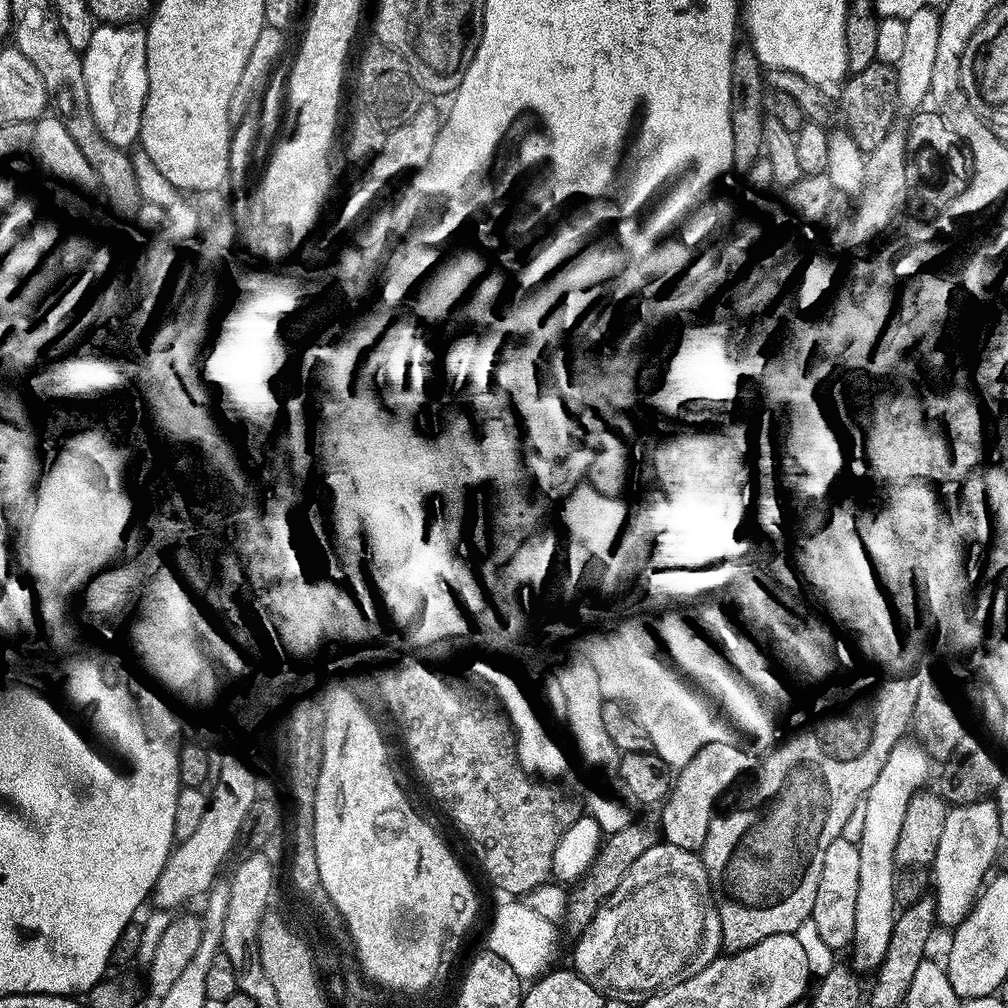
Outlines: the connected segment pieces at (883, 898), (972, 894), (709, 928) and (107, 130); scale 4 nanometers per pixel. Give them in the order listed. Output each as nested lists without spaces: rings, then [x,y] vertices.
[[[905,738],[890,750],[890,758],[886,766],[882,766],[882,774],[878,774],[878,782],[870,786],[868,795],[862,805],[866,818],[863,819],[862,834],[856,848],[859,855],[858,896],[854,911],[854,930],[851,947],[854,948],[853,967],[860,972],[867,966],[878,968],[885,958],[890,946],[892,927],[896,925],[898,905],[896,902],[896,847],[898,834],[902,830],[902,818],[906,818],[906,806],[910,806],[910,798],[921,791],[928,780],[928,764],[930,757],[923,744],[912,738]]]
[[[993,799],[949,807],[941,841],[932,863],[932,886],[936,901],[936,919],[939,925],[955,928],[965,920],[974,907],[990,866],[1001,853],[1004,837]]]
[[[663,842],[650,846],[642,858],[624,871],[618,886],[614,886],[614,890],[598,906],[590,926],[575,937],[574,944],[572,966],[583,980],[602,996],[629,1004],[643,1003],[654,993],[698,974],[719,956],[714,948],[722,948],[720,919],[703,859],[695,852],[678,850],[678,846]]]
[[[134,24],[97,25],[94,35],[87,43],[81,57],[89,106],[100,132],[120,149],[126,150],[133,147],[140,137],[145,98],[148,96],[149,90],[147,31]]]

